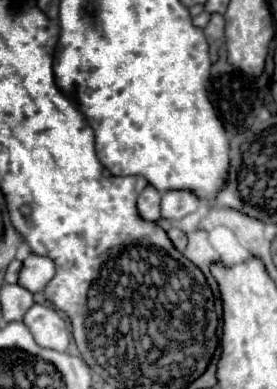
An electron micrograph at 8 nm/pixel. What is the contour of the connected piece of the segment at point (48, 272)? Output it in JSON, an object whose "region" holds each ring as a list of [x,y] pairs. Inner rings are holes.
{"region":[[[30,253],[24,259],[18,283],[22,287],[26,287],[28,291],[36,293],[36,291],[42,291],[52,277],[54,277],[54,263],[52,263],[52,259],[36,255],[36,253]]]}

